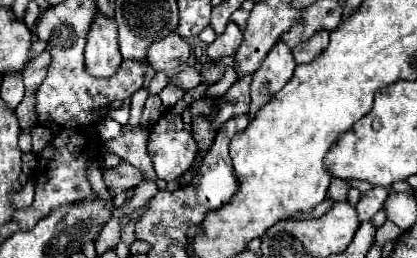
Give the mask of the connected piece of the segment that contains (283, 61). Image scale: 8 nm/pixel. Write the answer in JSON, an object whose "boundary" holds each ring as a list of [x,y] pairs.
{"boundary":[[[278,40],[274,48],[268,52],[268,56],[262,60],[260,68],[252,76],[250,86],[250,116],[254,116],[270,98],[282,90],[282,86],[292,78],[292,72],[296,68],[292,50],[288,44]]]}

